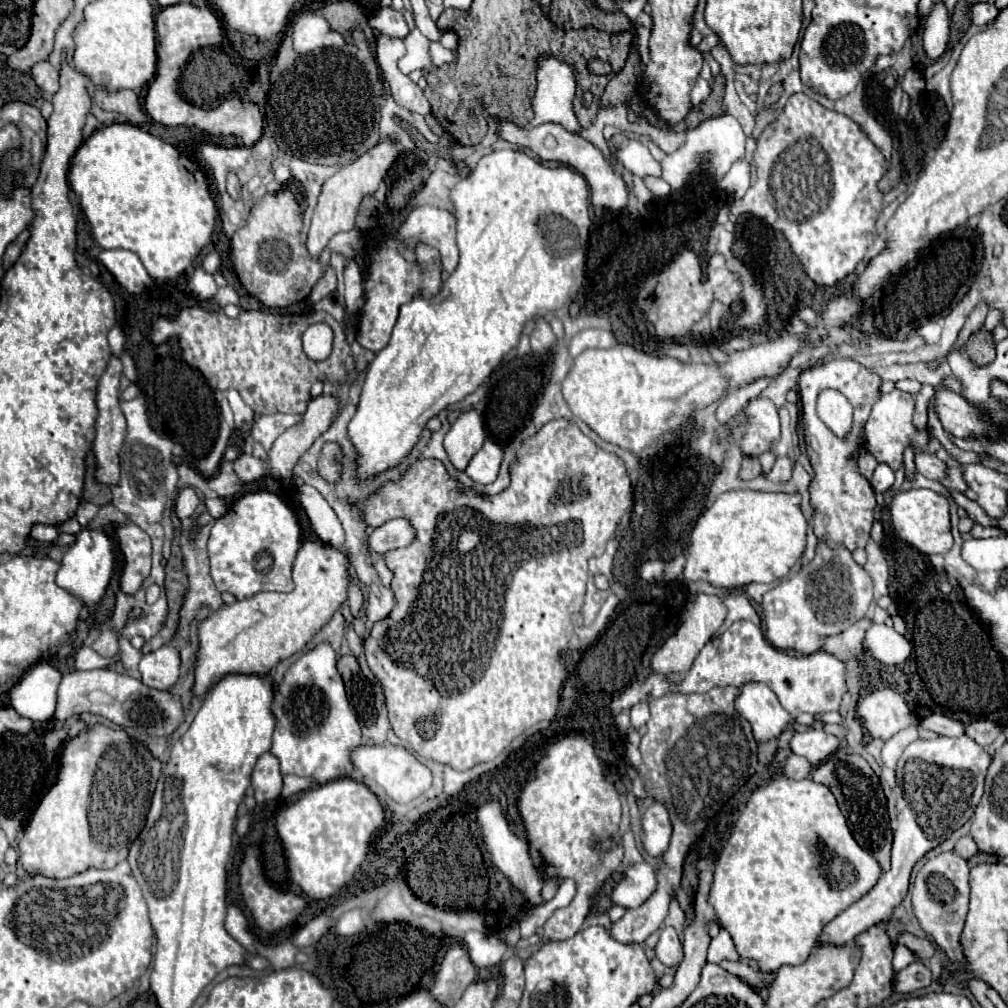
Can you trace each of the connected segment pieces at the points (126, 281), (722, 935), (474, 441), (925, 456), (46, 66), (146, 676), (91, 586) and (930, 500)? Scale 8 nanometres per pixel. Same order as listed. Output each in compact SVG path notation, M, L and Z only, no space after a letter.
M108 249L102 251L98 259L128 293L142 293L152 285L152 279L146 273L142 261L132 251Z
M722 929L718 933L718 937L712 939L710 949L708 949L708 963L720 963L724 959L728 959L728 961L738 961L740 959L740 955L734 947L734 941L732 941L732 937L726 929Z
M468 409L458 415L450 431L444 437L444 449L456 469L466 469L472 455L482 447L486 439L484 417L478 409Z
M922 451L916 455L916 467L918 467L918 473L922 473L926 479L932 479L932 481L942 481L948 475L948 465L928 451Z
M42 61L40 65L34 65L32 79L36 81L36 85L42 91L46 91L50 95L54 95L60 89L60 85L58 85L58 69L52 67L48 61Z
M164 645L140 661L142 681L154 689L170 689L180 679L180 653L172 645Z
M82 529L76 537L76 543L70 545L68 553L60 563L56 583L74 593L76 597L80 597L84 605L96 605L108 587L108 581L112 577L112 567L114 567L114 553L110 537L102 529Z
M908 489L894 497L890 505L892 525L896 533L910 543L912 547L920 549L926 555L932 553L948 553L952 549L952 531L950 531L950 503L944 495L932 491L932 489Z

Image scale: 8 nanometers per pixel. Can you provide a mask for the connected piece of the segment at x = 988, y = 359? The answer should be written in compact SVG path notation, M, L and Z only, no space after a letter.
M978 331L974 335L970 335L964 351L968 353L970 361L978 367L982 365L990 365L996 357L996 351L994 351L994 341L992 341L992 335L990 333L984 333L984 331Z

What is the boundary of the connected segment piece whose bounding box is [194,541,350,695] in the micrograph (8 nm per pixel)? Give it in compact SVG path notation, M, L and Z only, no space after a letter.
M304 541L296 555L292 577L294 591L258 593L252 599L224 605L200 623L194 695L202 695L228 673L268 673L278 661L302 651L348 599L348 553L322 541Z

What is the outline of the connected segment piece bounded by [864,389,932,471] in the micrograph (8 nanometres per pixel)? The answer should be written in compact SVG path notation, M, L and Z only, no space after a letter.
M894 389L892 393L888 395L882 395L874 407L872 407L872 413L870 413L870 419L866 421L864 425L864 437L866 437L866 445L868 445L868 451L876 457L878 463L886 463L890 465L892 471L898 471L904 463L904 451L906 447L912 447L912 449L918 449L918 447L928 447L932 435L928 433L928 429L918 429L912 421L914 417L914 409L916 409L916 401L910 393L904 393L904 391L898 391Z

